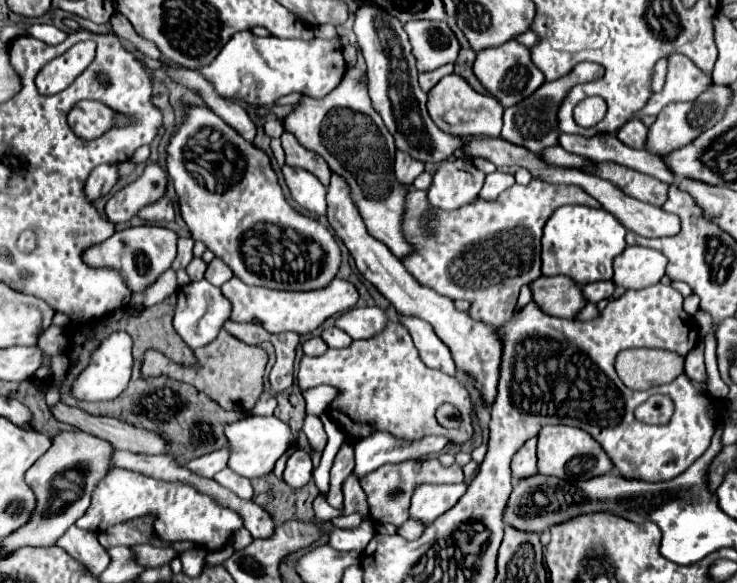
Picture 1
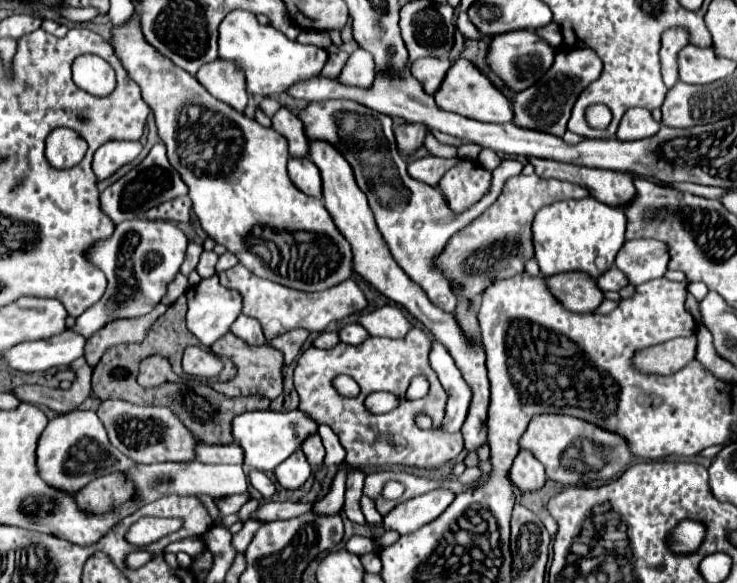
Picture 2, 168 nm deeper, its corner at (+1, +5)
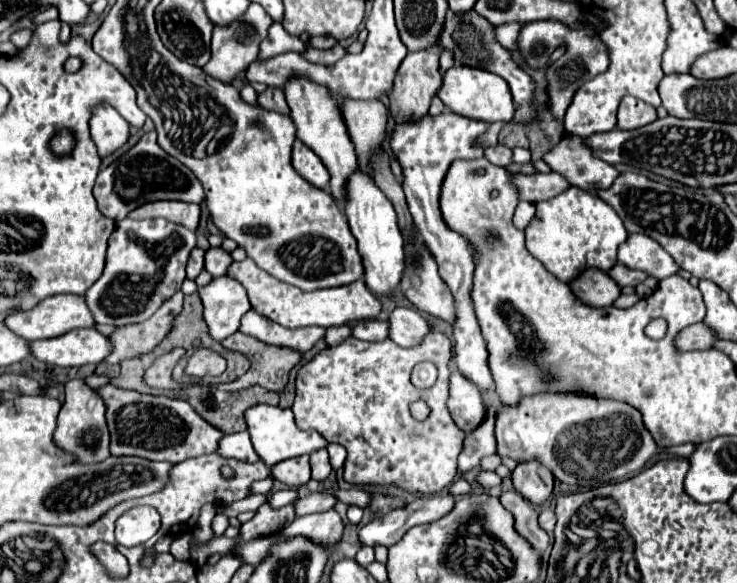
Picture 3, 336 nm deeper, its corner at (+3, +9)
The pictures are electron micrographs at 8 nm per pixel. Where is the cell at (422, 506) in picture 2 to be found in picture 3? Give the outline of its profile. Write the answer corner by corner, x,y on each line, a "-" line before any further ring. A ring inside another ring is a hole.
433,493
429,497
421,495
415,501
391,509
381,517
375,517
371,523
367,523
359,531
359,539
363,545
387,545
391,547
397,543
411,527
421,523
433,523
441,519
445,513
449,513
455,505
455,497
449,493

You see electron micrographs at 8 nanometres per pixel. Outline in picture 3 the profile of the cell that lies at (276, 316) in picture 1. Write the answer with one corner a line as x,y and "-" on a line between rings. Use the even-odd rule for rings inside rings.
249,257
245,261
231,263
227,275
237,279
247,289
249,303
259,315
263,315
263,317
267,317
267,319
271,319
271,321
275,321
283,327
319,325
319,327
327,329
327,327
333,327
333,325
345,325
345,323
359,321
359,319
373,319
381,311
379,299
369,293
369,289
365,287
365,283
361,279
353,281
353,285
305,293
299,287
291,287
291,285
271,277
269,273
265,273
263,269
253,265
253,261

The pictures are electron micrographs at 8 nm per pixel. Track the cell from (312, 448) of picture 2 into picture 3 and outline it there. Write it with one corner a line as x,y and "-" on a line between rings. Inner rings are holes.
317,449
317,453
311,453
311,455
309,455
309,463
311,463
313,479
317,479
317,481
323,481
323,479
331,473
327,449

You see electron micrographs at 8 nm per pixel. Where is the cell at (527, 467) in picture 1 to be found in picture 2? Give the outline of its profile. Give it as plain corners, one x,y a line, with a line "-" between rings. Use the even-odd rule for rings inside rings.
519,451
509,469
509,479
519,491
537,491
545,485
547,475
543,465
527,451

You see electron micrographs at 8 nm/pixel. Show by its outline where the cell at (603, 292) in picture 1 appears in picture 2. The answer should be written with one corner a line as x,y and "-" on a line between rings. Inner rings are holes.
611,267
607,273
603,273
597,279
597,285
601,291
621,291
625,285
629,285
629,281
623,271
619,271
617,267

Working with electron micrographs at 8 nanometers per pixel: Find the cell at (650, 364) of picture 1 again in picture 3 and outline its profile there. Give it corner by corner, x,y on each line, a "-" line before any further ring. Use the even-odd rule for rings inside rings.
695,323
685,327
677,337
675,337
675,347
677,351
701,351
709,349
715,341
715,335
711,329
703,323

